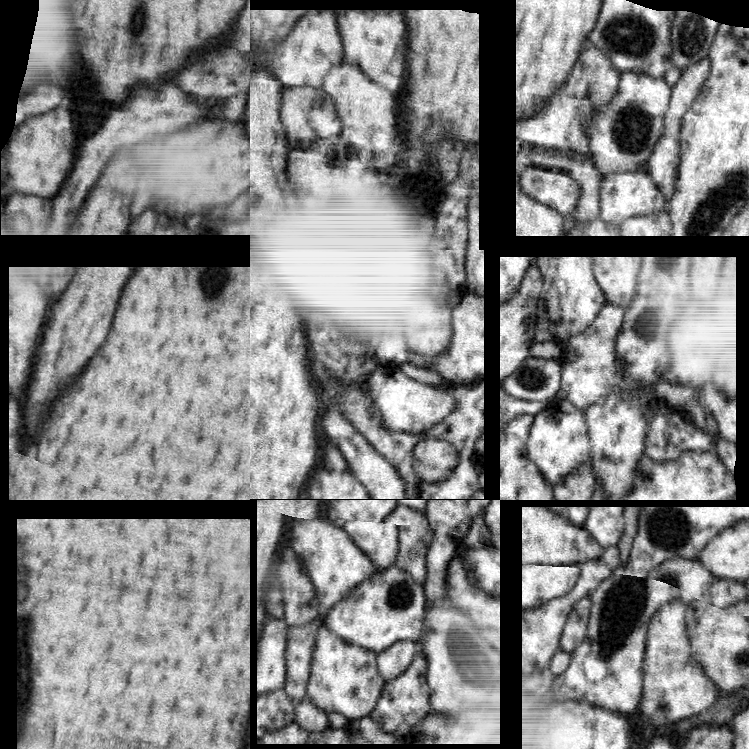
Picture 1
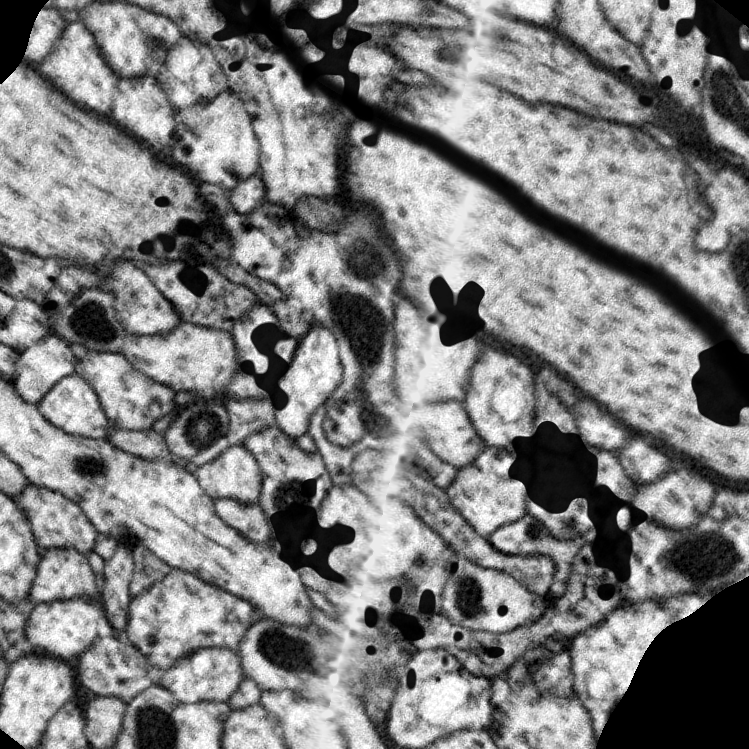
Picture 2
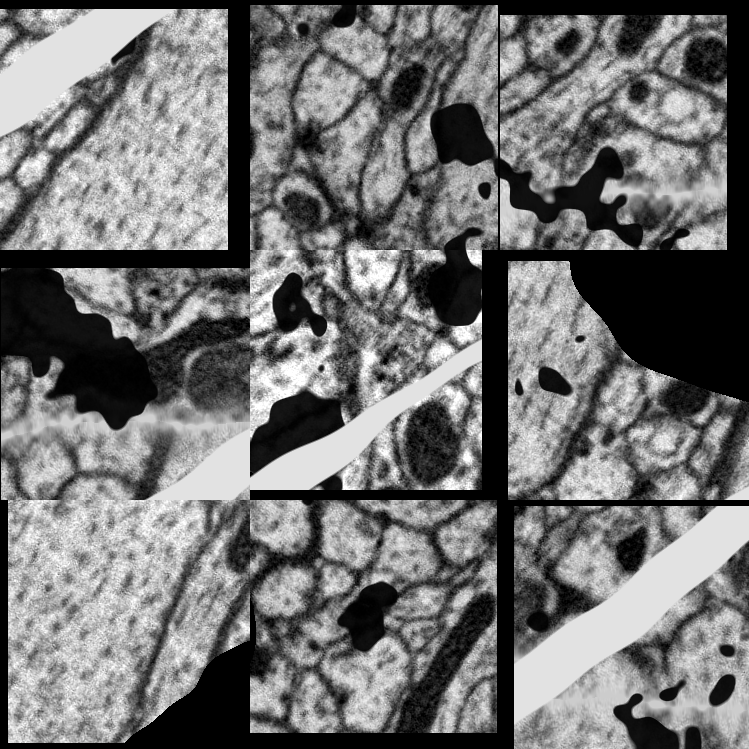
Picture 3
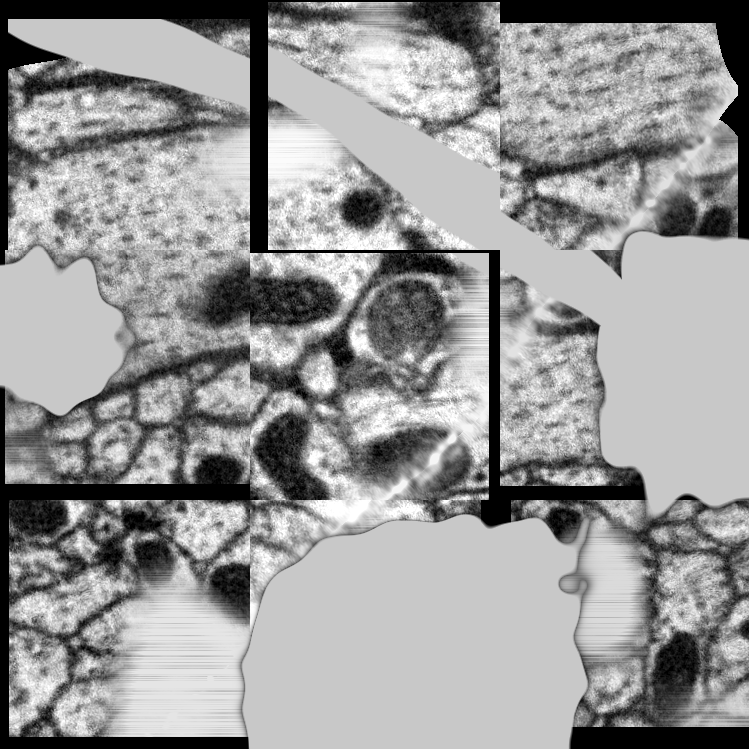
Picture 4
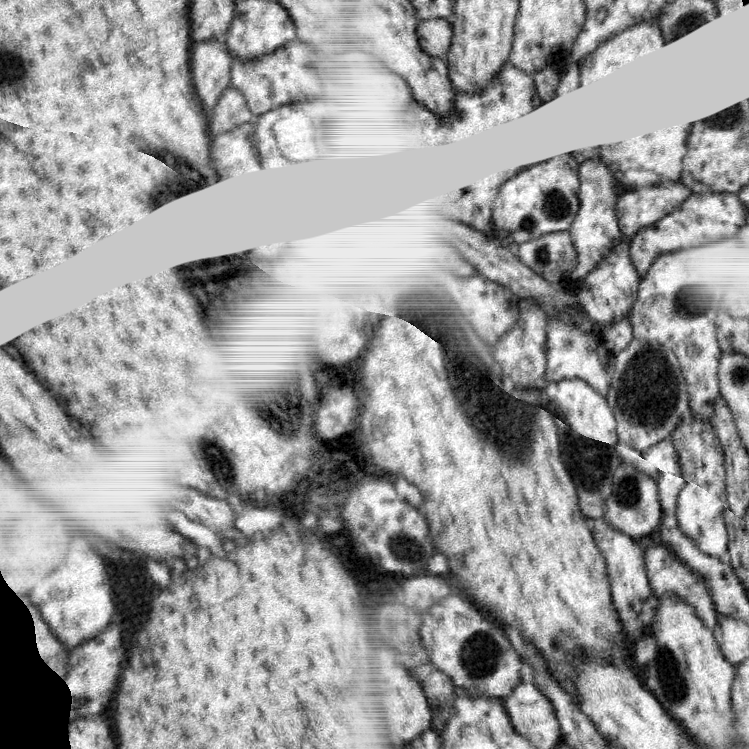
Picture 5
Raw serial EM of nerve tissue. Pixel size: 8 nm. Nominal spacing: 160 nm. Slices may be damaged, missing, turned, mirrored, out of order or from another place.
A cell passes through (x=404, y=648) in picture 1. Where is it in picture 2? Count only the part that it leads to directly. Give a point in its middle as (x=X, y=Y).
(x=526, y=535)

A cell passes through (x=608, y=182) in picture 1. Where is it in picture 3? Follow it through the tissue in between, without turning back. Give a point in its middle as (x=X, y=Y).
(x=351, y=40)

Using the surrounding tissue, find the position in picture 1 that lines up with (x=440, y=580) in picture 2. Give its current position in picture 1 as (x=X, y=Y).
(x=479, y=646)

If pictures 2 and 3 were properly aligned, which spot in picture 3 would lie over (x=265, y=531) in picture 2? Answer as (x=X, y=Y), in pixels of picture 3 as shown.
(x=688, y=36)

